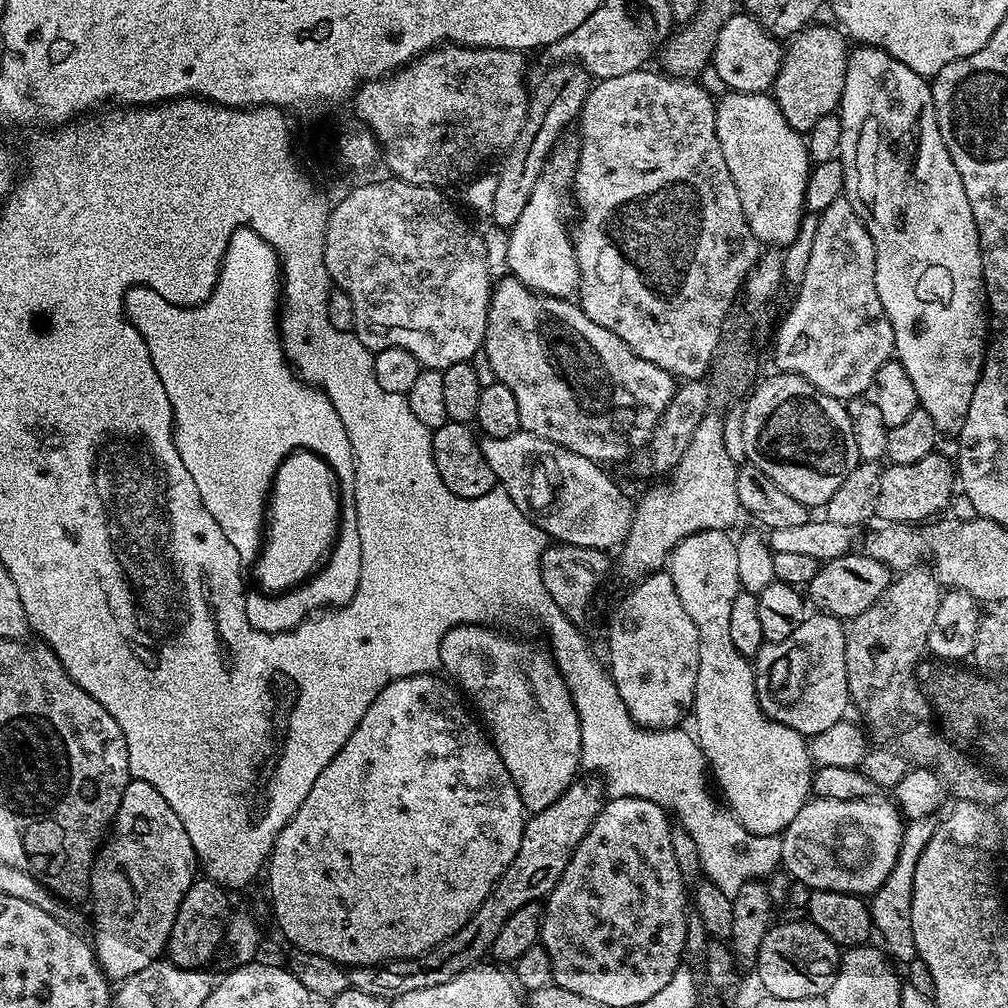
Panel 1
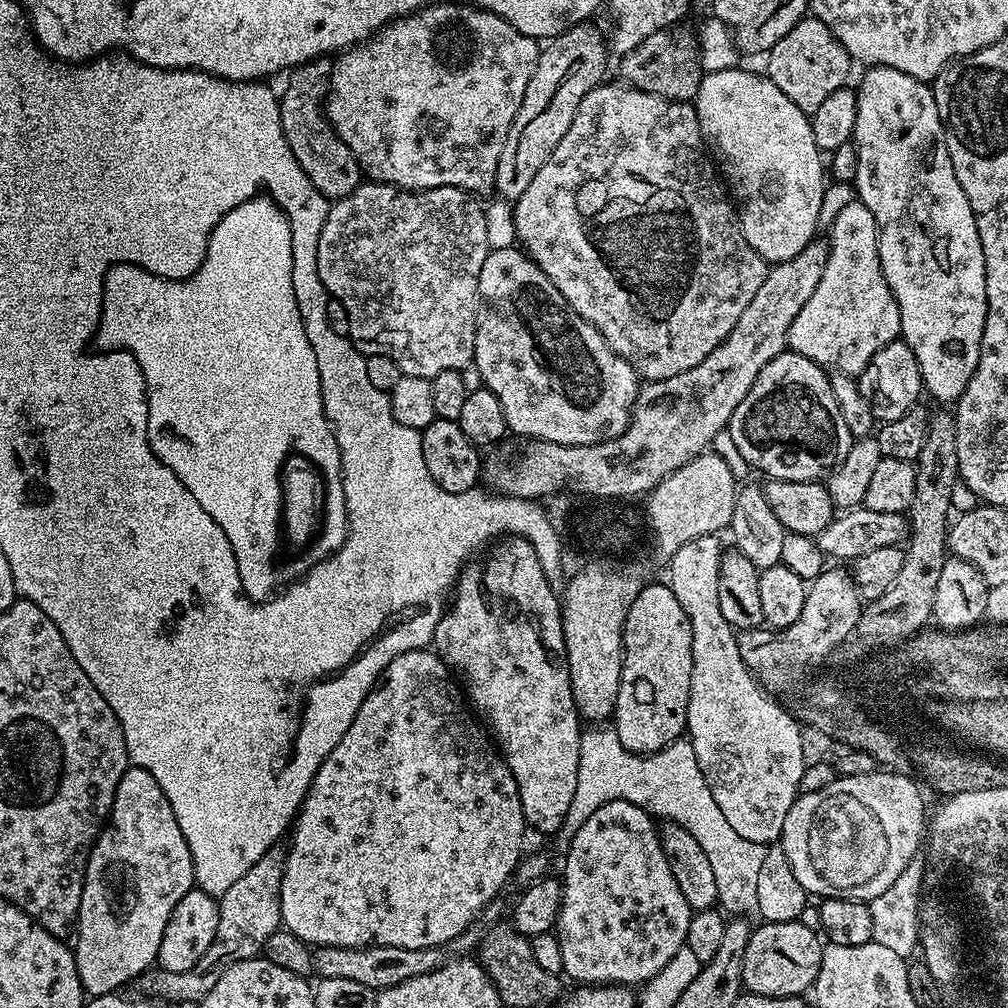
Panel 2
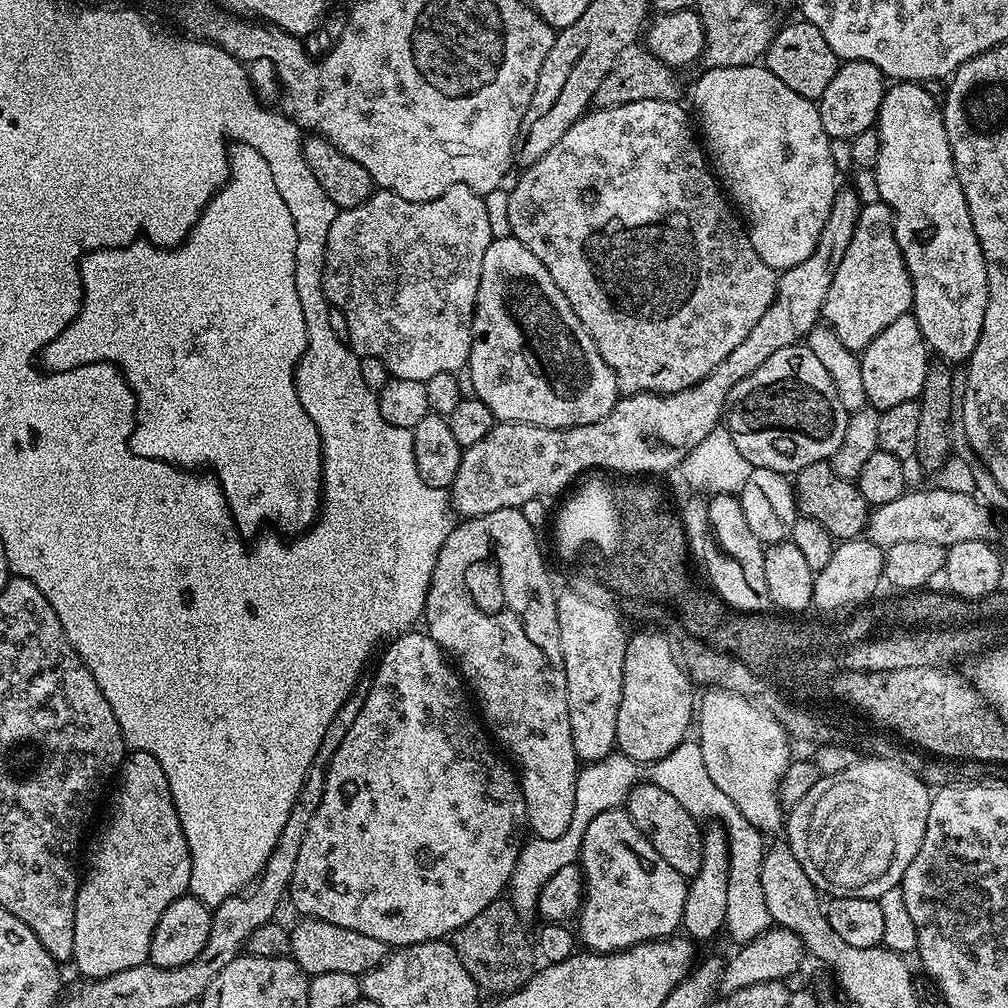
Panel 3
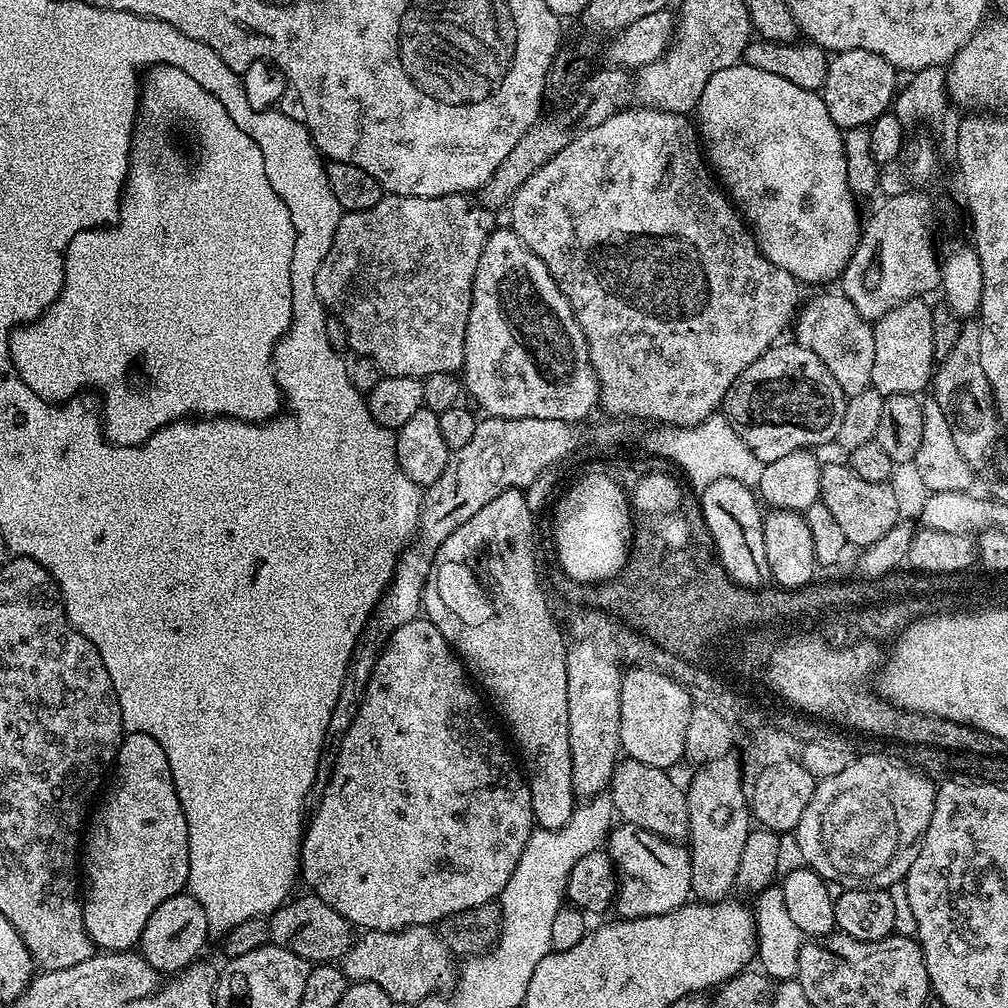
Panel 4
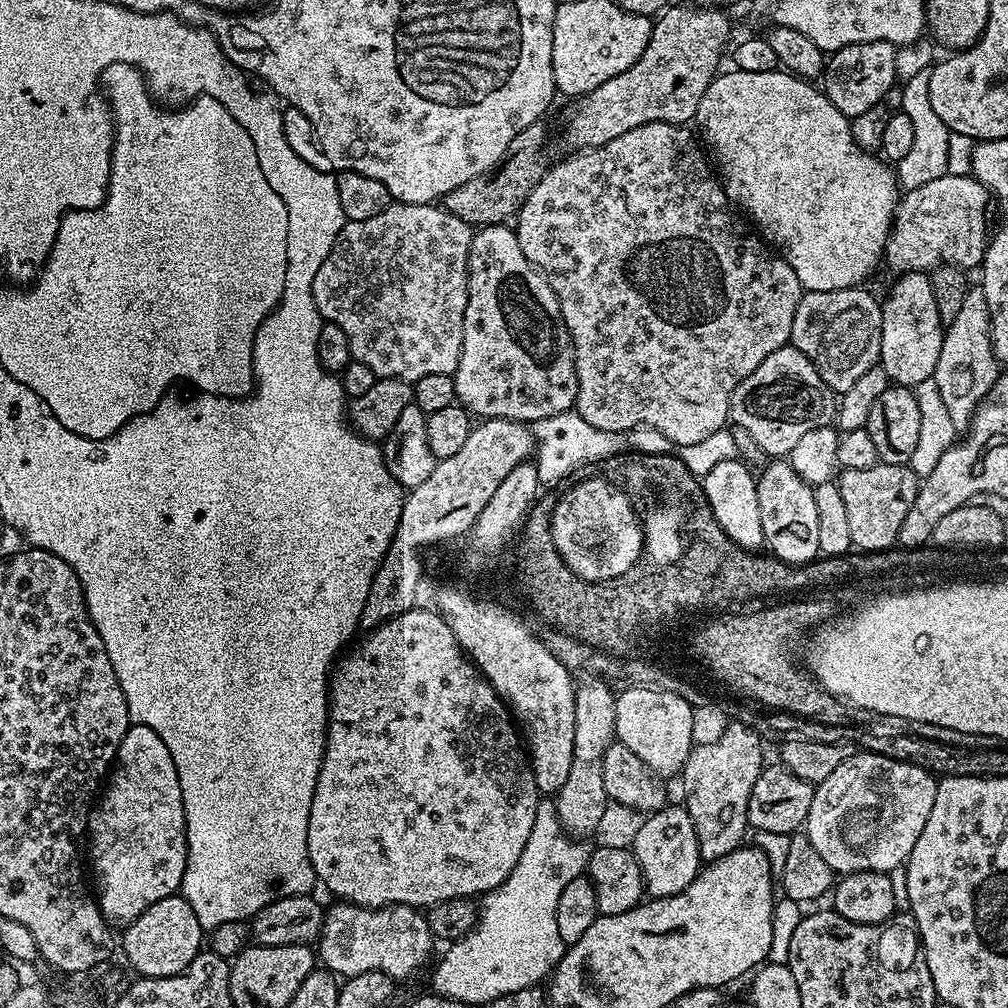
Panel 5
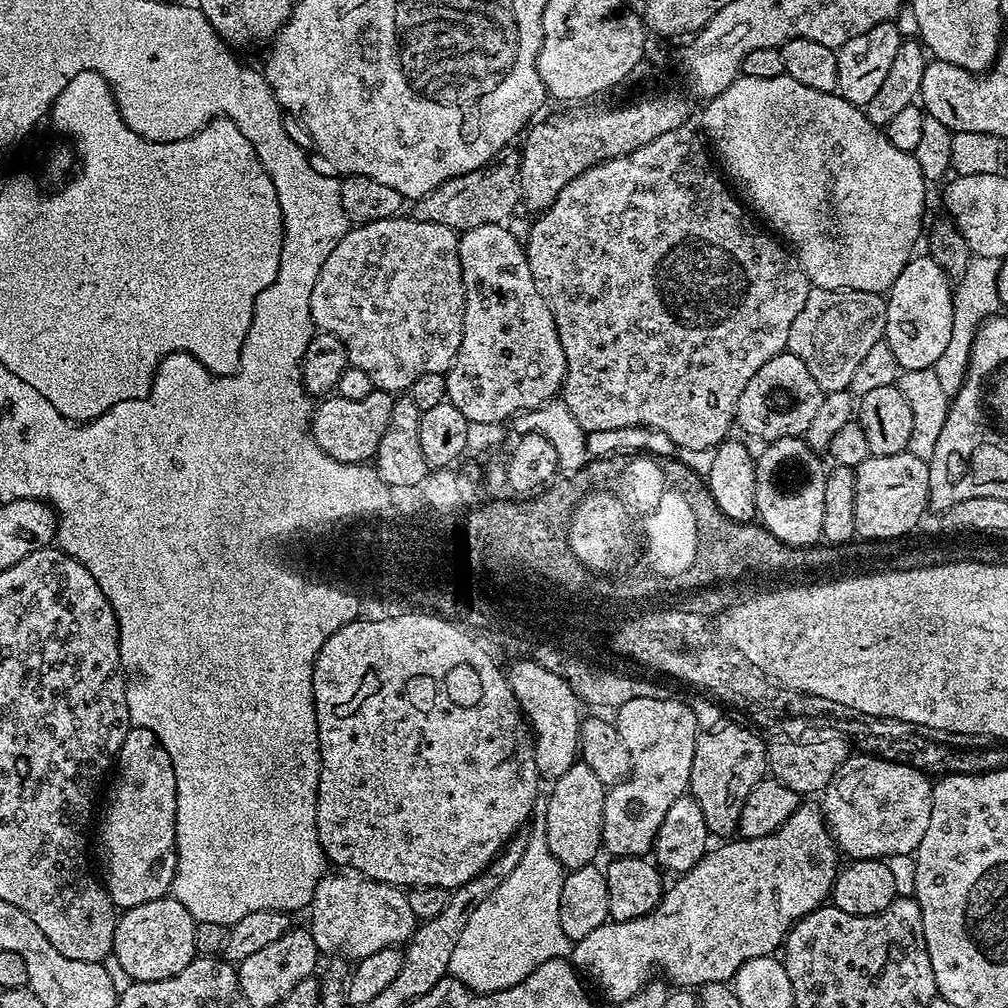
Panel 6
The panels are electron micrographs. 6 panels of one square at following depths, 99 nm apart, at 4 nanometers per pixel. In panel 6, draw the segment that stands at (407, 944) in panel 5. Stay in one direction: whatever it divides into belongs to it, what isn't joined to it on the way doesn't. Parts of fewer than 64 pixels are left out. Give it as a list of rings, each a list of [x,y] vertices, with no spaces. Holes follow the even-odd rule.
[[[351,870],[332,871],[318,882],[310,905],[310,931],[317,953],[339,954],[355,962],[370,954],[378,954],[378,950],[408,944],[418,919],[410,910],[405,889],[371,880],[369,876],[361,876]]]

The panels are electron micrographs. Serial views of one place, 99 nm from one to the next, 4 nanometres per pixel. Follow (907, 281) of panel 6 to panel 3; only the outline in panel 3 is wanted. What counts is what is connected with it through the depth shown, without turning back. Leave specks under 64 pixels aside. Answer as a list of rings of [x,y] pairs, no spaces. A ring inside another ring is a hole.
[[[909,314],[890,322],[890,326],[886,326],[886,330],[874,338],[874,342],[864,347],[859,357],[862,386],[866,386],[866,398],[871,407],[883,410],[919,397],[922,382],[926,382],[930,349],[915,316]]]

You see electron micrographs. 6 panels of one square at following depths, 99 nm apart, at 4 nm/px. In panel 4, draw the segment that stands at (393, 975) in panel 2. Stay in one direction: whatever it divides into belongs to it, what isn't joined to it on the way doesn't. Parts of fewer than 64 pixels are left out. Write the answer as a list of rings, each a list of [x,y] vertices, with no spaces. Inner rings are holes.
[[[311,894],[303,895],[297,900],[289,899],[267,917],[269,941],[298,954],[313,965],[339,961],[352,946],[353,925],[342,918],[338,910],[326,906],[326,902]]]

